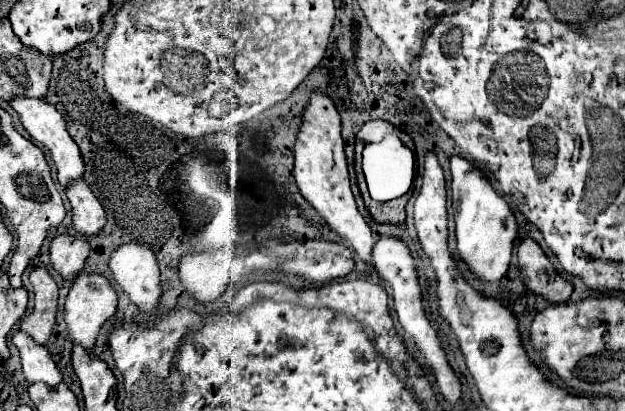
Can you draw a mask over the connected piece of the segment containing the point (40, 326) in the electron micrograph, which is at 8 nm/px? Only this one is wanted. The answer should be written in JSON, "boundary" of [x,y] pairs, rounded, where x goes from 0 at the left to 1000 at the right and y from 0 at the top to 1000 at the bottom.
{"boundary":[[[62,647],[50,662],[50,691],[56,715],[56,745],[50,769],[34,783],[34,803],[40,803],[59,837],[72,837],[85,808],[88,764],[91,764],[91,691],[78,672],[78,662]]]}

